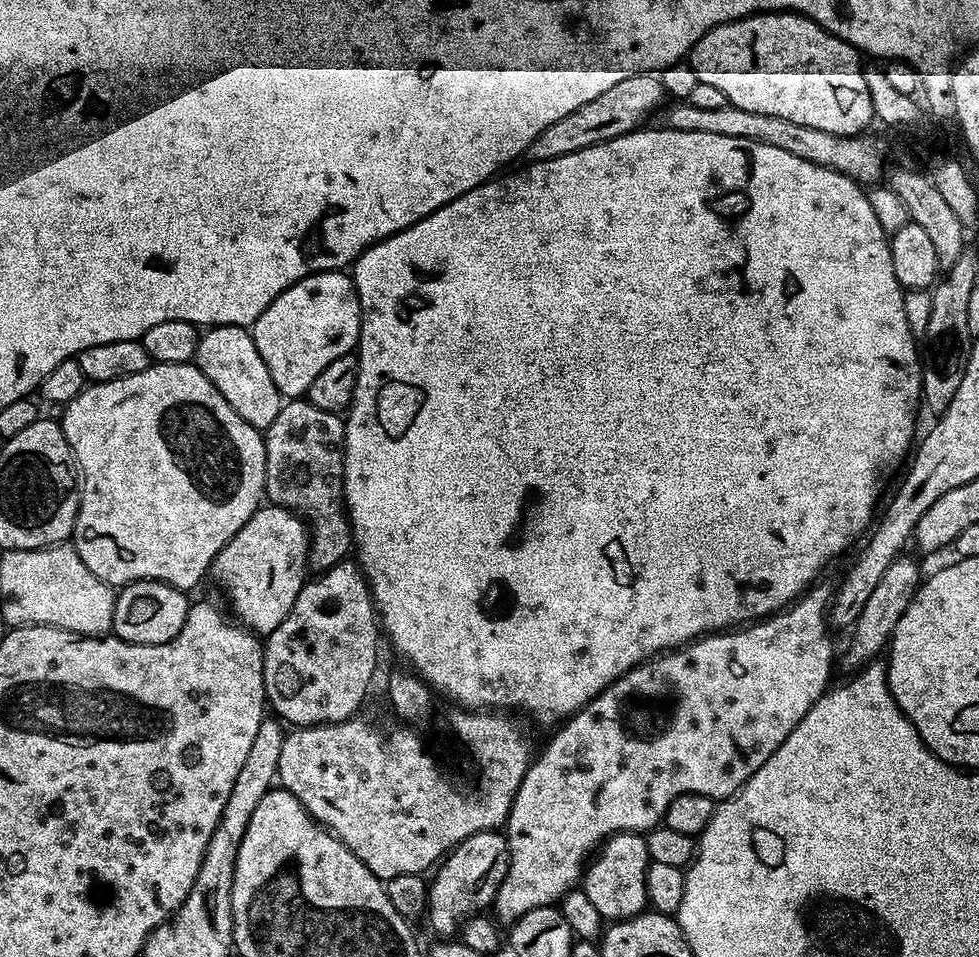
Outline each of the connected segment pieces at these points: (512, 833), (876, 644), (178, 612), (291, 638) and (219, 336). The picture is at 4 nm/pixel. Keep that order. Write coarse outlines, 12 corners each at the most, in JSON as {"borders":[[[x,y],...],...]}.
{"borders":[[[833,589],[635,664],[553,731],[494,916],[739,792],[829,691]],[[901,554],[850,629],[844,660],[875,661],[921,583]],[[161,580],[116,592],[112,632],[131,644],[168,644],[190,600]],[[359,563],[304,583],[263,641],[285,725],[351,720],[382,644]],[[218,324],[196,367],[247,424],[268,429],[282,397],[251,331]]]}

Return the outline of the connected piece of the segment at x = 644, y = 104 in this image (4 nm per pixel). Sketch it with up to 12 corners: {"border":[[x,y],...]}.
{"border":[[640,72],[558,118],[529,161],[562,158],[637,131],[665,107]]}

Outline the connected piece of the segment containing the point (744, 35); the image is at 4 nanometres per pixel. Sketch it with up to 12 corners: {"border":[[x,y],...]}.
{"border":[[796,12],[711,28],[702,84],[835,136],[873,123],[861,53]]}

